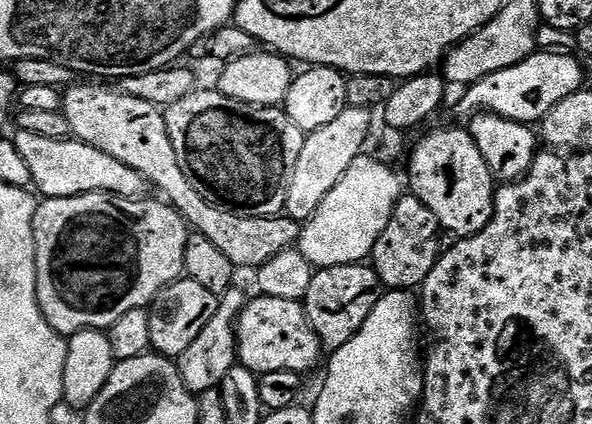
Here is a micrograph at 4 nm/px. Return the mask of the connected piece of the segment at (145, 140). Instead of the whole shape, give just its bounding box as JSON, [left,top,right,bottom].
[62,83,302,270]

